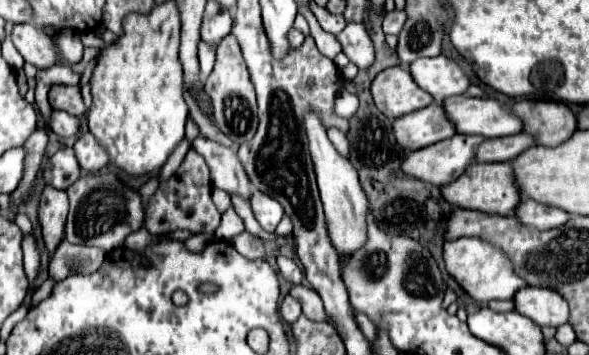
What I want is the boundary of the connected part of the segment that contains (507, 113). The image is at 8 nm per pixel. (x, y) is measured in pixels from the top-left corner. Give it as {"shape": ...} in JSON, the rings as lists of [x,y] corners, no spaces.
{"shape":[[[461,94],[443,100],[441,106],[445,108],[445,116],[453,120],[459,134],[501,138],[523,130],[523,122],[507,106],[491,98],[469,98]]]}

